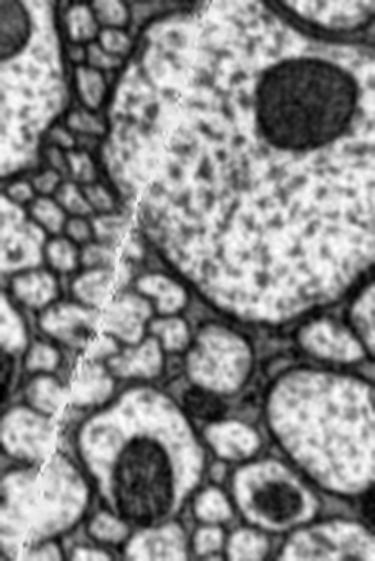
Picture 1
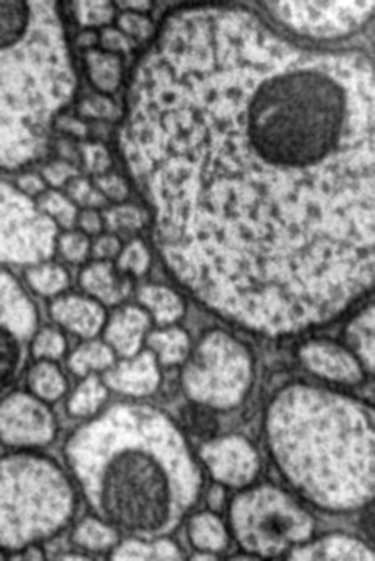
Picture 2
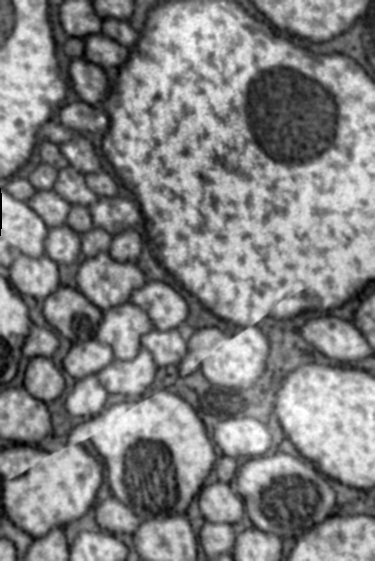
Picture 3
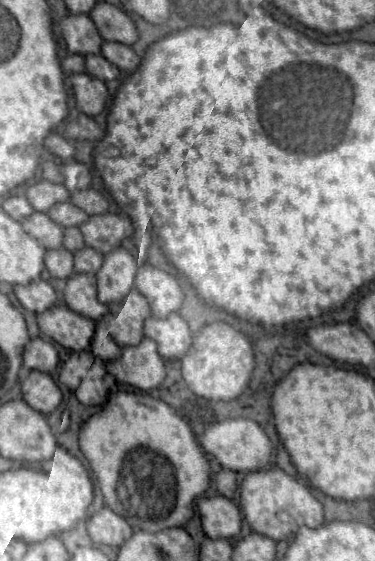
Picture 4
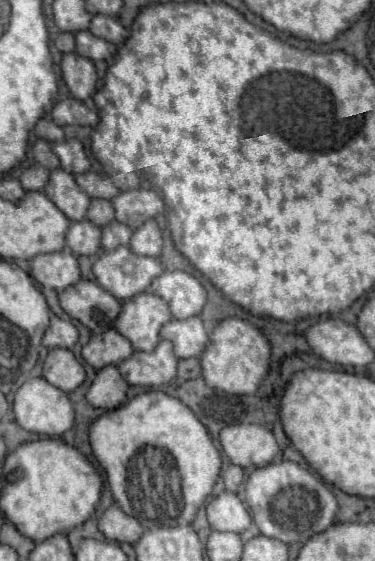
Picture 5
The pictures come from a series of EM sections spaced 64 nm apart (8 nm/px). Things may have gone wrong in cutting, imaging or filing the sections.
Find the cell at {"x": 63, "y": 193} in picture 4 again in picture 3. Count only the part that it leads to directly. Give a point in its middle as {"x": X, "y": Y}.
{"x": 44, "y": 179}

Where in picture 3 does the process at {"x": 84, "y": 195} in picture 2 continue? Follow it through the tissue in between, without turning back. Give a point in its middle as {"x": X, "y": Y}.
{"x": 71, "y": 186}

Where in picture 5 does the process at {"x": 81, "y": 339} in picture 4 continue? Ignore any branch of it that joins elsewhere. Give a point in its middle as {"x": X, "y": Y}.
{"x": 87, "y": 301}

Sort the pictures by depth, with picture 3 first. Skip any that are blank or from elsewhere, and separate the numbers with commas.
3, 5, 1, 2, 4

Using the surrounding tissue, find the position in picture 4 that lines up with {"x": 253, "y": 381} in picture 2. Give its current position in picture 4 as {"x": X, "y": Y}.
{"x": 255, "y": 365}

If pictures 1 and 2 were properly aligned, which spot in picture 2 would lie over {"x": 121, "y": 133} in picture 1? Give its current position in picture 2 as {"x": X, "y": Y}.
{"x": 140, "y": 115}

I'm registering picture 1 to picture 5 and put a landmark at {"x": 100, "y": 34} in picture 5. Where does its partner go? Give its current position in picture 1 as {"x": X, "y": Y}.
{"x": 108, "y": 43}

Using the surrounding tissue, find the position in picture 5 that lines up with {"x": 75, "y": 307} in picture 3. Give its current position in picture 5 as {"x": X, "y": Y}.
{"x": 96, "y": 296}

